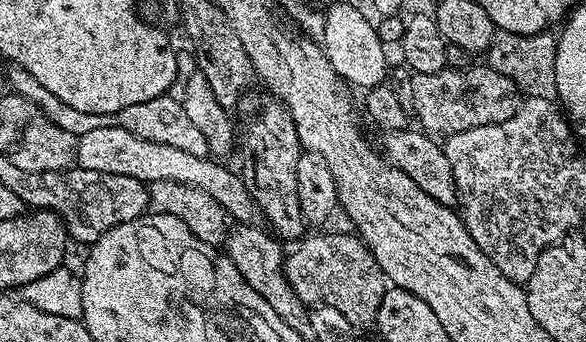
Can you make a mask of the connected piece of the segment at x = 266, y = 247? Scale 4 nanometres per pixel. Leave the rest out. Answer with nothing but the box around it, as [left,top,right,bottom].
[224,224,307,322]

